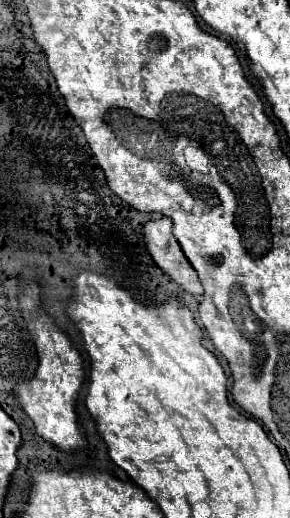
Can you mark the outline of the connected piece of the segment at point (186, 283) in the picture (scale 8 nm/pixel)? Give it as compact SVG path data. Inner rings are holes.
M162 217L158 221L150 221L144 227L146 247L154 259L154 263L170 275L184 291L192 295L202 295L200 279L180 249L180 243L172 235L172 221Z

